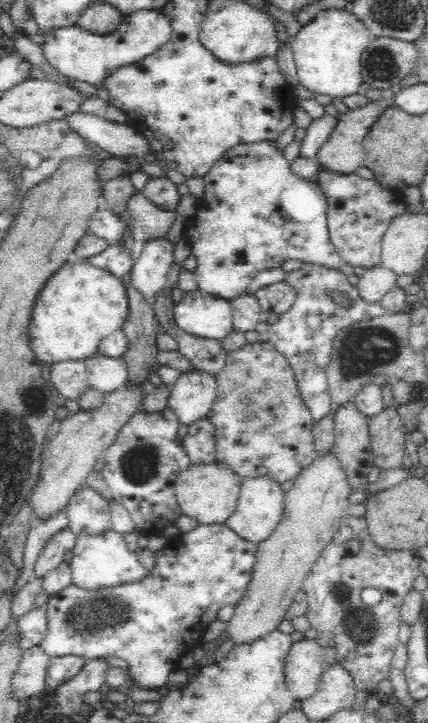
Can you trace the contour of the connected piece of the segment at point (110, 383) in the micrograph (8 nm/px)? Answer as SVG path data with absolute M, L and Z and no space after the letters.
M92 354L84 359L90 387L107 393L120 388L128 379L128 367L123 357L110 358Z

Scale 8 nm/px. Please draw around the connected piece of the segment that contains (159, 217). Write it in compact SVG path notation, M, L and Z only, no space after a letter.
M135 191L126 199L129 224L136 239L133 252L137 256L142 244L152 237L162 237L170 226L174 212L164 210L150 202L140 191Z

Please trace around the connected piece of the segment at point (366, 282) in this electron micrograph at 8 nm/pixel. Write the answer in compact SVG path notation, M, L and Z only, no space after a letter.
M380 264L366 269L359 276L355 285L359 292L359 297L368 304L380 302L385 294L398 286L398 277L393 270L381 266Z

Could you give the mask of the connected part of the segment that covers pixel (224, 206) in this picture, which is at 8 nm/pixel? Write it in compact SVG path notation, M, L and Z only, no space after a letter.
M266 139L263 141L254 141L246 144L239 144L228 150L227 154L220 158L218 162L210 169L204 178L205 190L204 195L198 199L196 204L196 212L186 221L186 234L188 234L188 242L190 242L191 252L196 256L196 267L193 270L193 279L196 281L197 287L202 292L213 294L217 298L238 297L239 294L245 293L248 284L254 280L254 277L262 270L268 268L276 268L282 266L284 262L292 259L299 259L304 263L322 265L331 269L338 269L342 264L340 255L336 252L332 241L330 240L327 225L327 208L328 201L326 195L321 190L317 182L312 182L297 176L292 172L291 162L284 157L284 151L278 147L275 139Z

